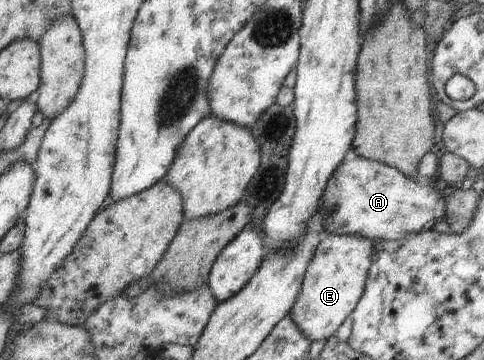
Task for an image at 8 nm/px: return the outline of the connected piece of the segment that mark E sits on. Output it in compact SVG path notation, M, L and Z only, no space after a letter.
M327 234L310 261L300 294L289 315L310 341L327 341L356 309L372 267L374 241L360 235Z

